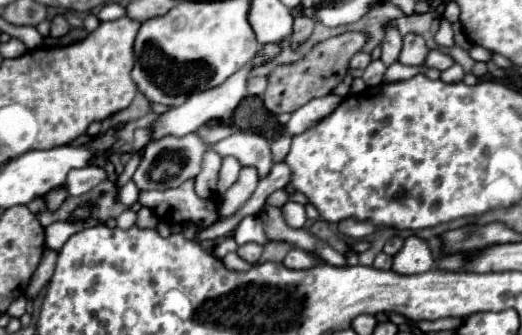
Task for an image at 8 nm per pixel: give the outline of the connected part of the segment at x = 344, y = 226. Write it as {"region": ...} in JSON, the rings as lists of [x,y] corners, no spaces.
{"region":[[[343,220],[339,222],[339,232],[349,236],[349,238],[365,238],[369,234],[373,234],[377,228],[373,224],[367,222],[359,222],[359,220]]]}

